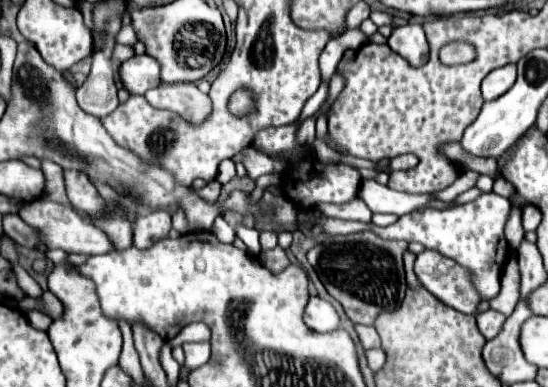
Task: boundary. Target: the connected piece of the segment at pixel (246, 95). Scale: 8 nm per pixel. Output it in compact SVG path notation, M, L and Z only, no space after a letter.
M238 89L232 97L230 97L230 103L228 103L228 109L232 115L236 117L244 117L244 115L250 115L256 107L256 97L252 91L248 89Z

